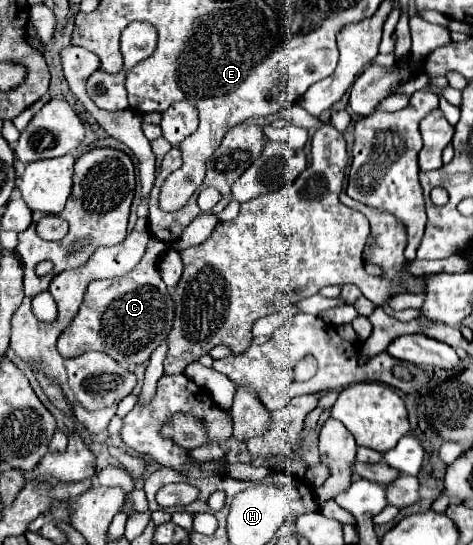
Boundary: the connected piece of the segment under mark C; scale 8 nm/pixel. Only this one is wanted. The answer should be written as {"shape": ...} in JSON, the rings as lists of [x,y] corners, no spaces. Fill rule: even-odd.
{"shape":[[[151,237],[143,259],[131,273],[89,283],[77,317],[57,341],[61,357],[77,357],[83,351],[101,351],[127,365],[139,365],[149,359],[155,347],[167,339],[175,315],[175,305],[157,271],[157,261],[165,251],[167,245],[157,241],[157,237]]]}

